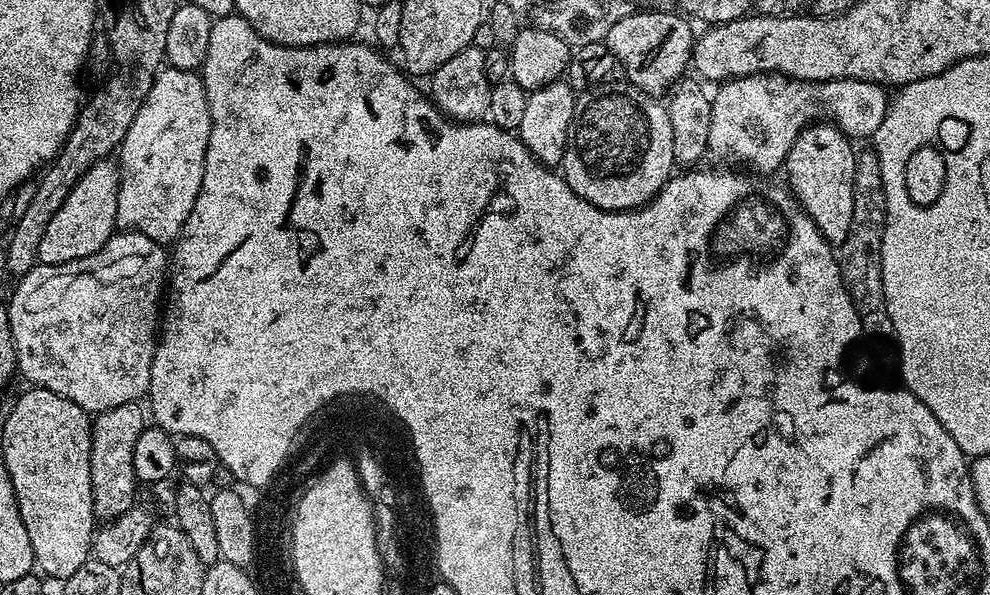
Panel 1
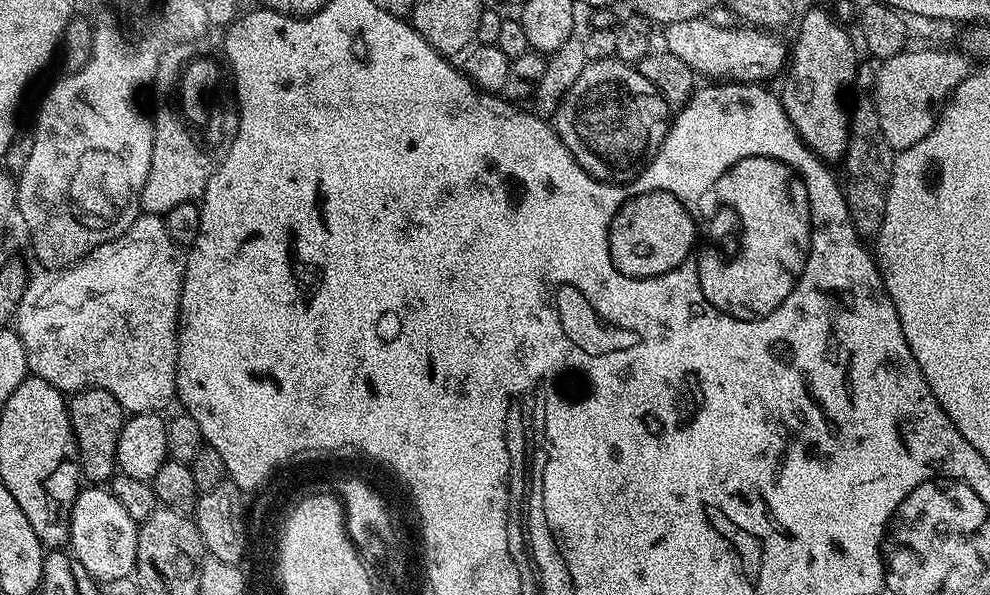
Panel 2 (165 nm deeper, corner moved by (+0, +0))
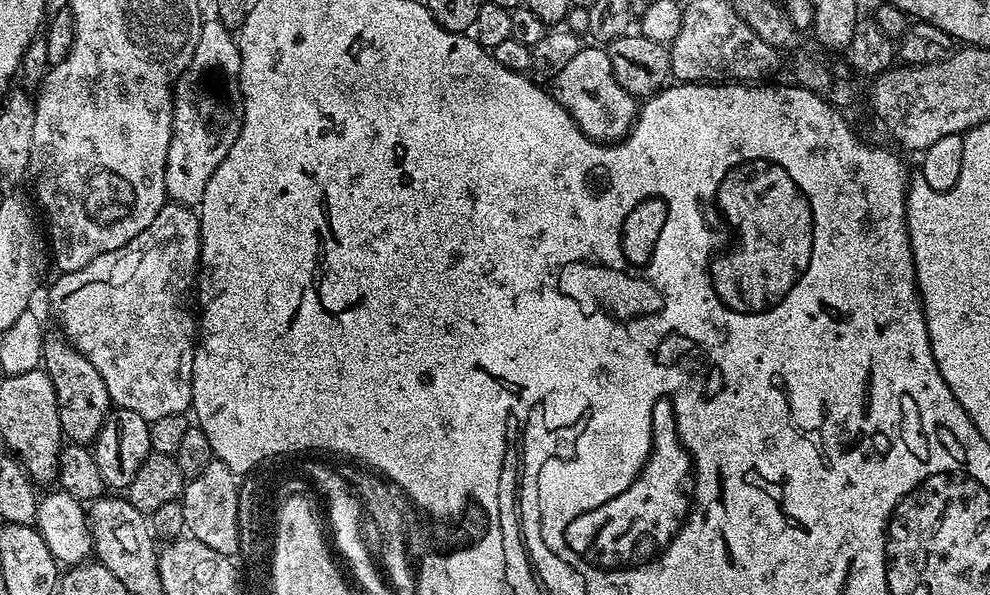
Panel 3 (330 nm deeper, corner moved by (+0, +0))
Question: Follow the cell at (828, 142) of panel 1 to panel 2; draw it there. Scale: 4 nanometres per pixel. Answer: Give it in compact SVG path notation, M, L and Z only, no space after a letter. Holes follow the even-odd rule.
M826 7L812 8L800 20L800 29L796 32L796 45L790 48L790 63L783 77L784 89L779 89L780 104L786 110L790 122L796 133L802 138L802 142L815 156L825 162L843 161L844 151L848 148L848 113L846 100L844 104L844 91L856 78L858 59L856 60L856 48L848 37L847 27L833 15Z

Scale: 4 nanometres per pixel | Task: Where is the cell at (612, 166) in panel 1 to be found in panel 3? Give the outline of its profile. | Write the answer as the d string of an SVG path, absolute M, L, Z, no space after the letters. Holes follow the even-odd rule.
M581 46L578 54L574 54L571 60L562 70L558 70L558 74L551 81L550 93L561 106L570 114L570 118L574 118L576 125L585 132L591 140L597 140L599 144L610 144L619 142L632 131L632 125L636 122L638 115L637 97L629 94L626 89L618 82L618 78L614 78L614 70L610 66L610 58L607 51L600 46L592 46L596 48L588 48Z

